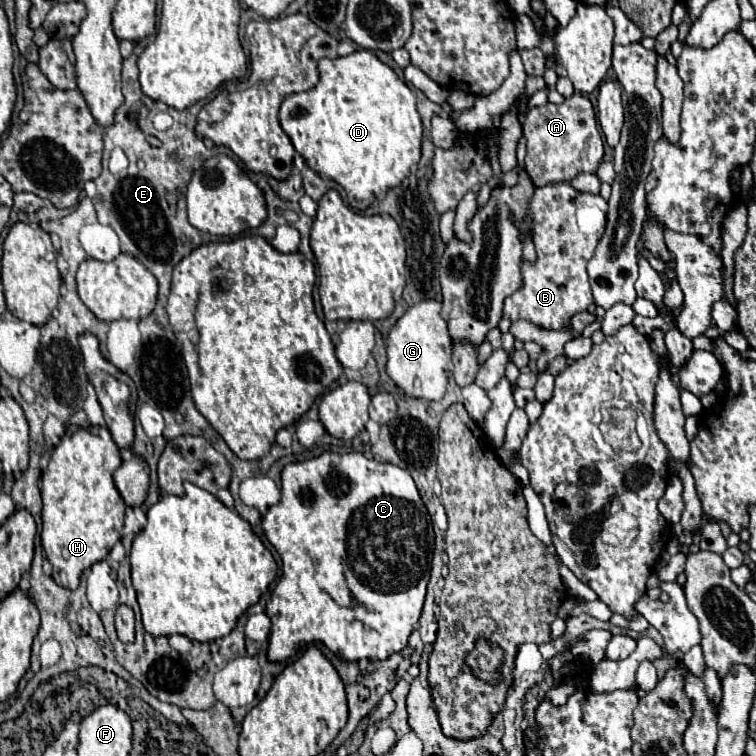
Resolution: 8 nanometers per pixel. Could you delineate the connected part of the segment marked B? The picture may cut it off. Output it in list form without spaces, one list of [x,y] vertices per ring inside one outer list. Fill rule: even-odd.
[[[568,182],[548,184],[536,190],[530,202],[530,218],[534,224],[532,242],[536,246],[538,260],[534,264],[522,262],[524,286],[506,298],[506,318],[524,318],[538,326],[560,330],[572,314],[586,310],[594,302],[586,262],[592,258],[596,242],[604,232],[606,210],[608,202],[602,196],[578,192]]]

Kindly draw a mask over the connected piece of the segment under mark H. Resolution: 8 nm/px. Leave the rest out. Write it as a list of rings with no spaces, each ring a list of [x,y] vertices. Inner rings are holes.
[[[68,426],[50,456],[48,470],[40,478],[44,502],[40,536],[46,558],[54,568],[52,578],[62,588],[76,590],[82,570],[106,558],[110,548],[120,540],[126,504],[112,478],[120,464],[120,450],[106,428],[94,434],[80,426]]]

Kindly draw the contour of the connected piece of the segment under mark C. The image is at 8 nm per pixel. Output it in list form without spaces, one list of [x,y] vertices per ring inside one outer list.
[[[324,452],[316,458],[286,464],[282,476],[284,476],[282,478],[282,498],[262,518],[264,534],[282,558],[282,578],[276,584],[276,588],[266,604],[266,614],[272,620],[272,630],[270,630],[270,638],[268,638],[268,658],[274,662],[286,660],[286,658],[298,654],[298,650],[302,646],[312,644],[312,642],[324,642],[338,658],[344,658],[348,662],[354,662],[360,658],[384,660],[390,654],[400,652],[408,644],[408,636],[414,632],[414,628],[420,620],[424,596],[426,596],[426,586],[428,586],[428,578],[430,578],[430,568],[432,568],[432,556],[434,556],[432,520],[430,520],[430,514],[422,502],[422,496],[412,480],[412,476],[396,464],[376,462],[376,460],[366,458],[360,452],[348,452],[348,454]]]

